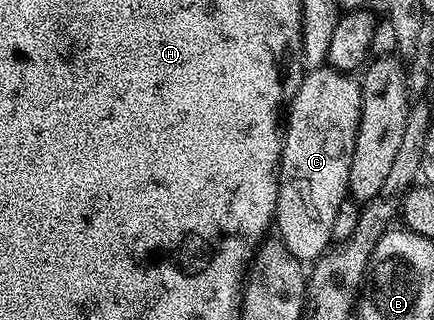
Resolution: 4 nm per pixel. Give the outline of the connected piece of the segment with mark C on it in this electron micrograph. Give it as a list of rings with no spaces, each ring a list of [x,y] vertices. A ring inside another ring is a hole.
[[[321,67],[305,72],[304,82],[298,87],[298,91],[292,96],[290,104],[286,109],[286,124],[282,129],[282,144],[280,147],[280,168],[278,170],[278,195],[276,196],[276,216],[274,218],[275,228],[281,241],[286,243],[286,247],[301,261],[301,263],[311,263],[317,257],[323,255],[324,250],[333,244],[332,228],[334,227],[334,215],[338,215],[338,207],[349,196],[348,180],[350,179],[350,163],[354,159],[354,143],[358,135],[358,123],[360,122],[360,83],[355,76],[339,73],[331,67]]]

